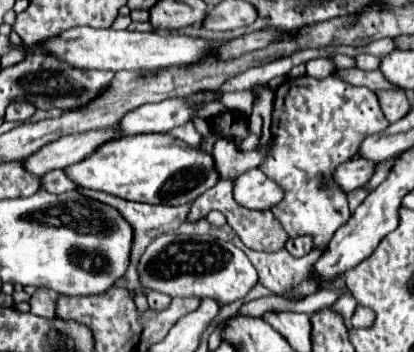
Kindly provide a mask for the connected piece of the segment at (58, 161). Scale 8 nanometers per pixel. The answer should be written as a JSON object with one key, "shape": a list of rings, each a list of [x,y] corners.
{"shape":[[[90,130],[84,134],[72,134],[72,136],[60,136],[54,142],[48,142],[28,158],[24,158],[22,168],[32,176],[44,176],[46,172],[54,168],[70,166],[72,162],[78,162],[80,158],[86,158],[100,142],[114,140],[116,136],[104,134],[104,130]]]}

